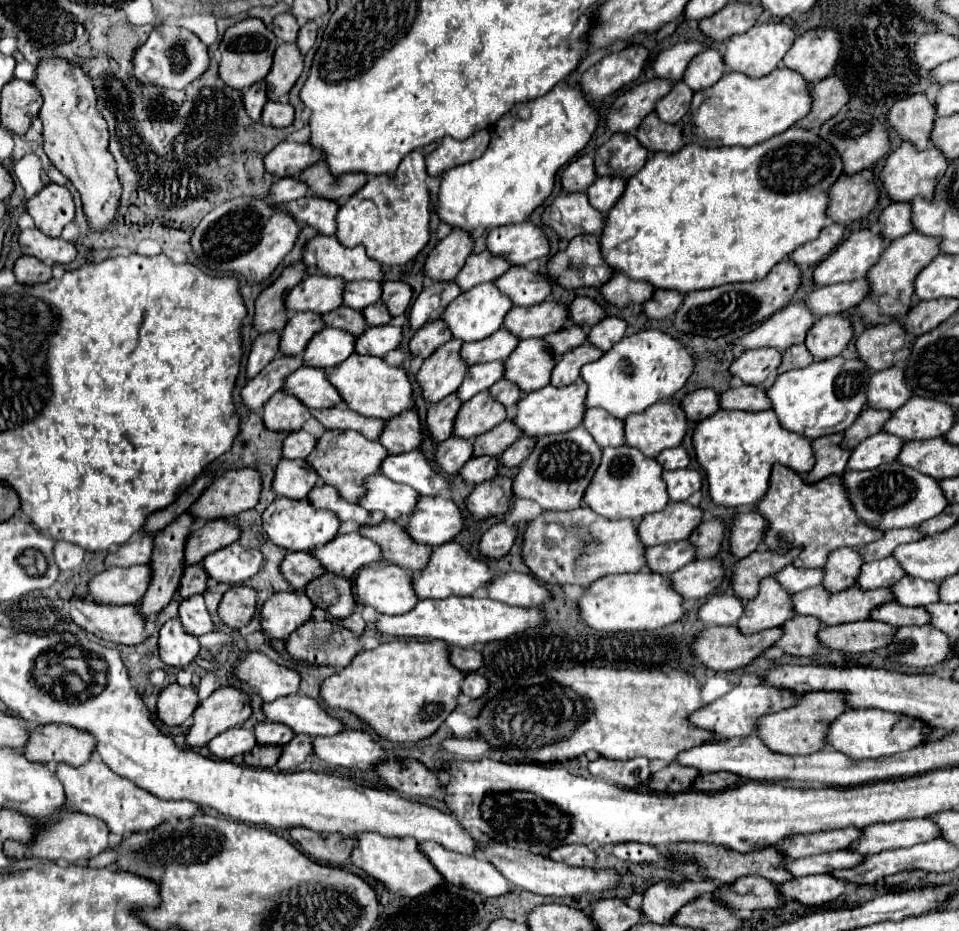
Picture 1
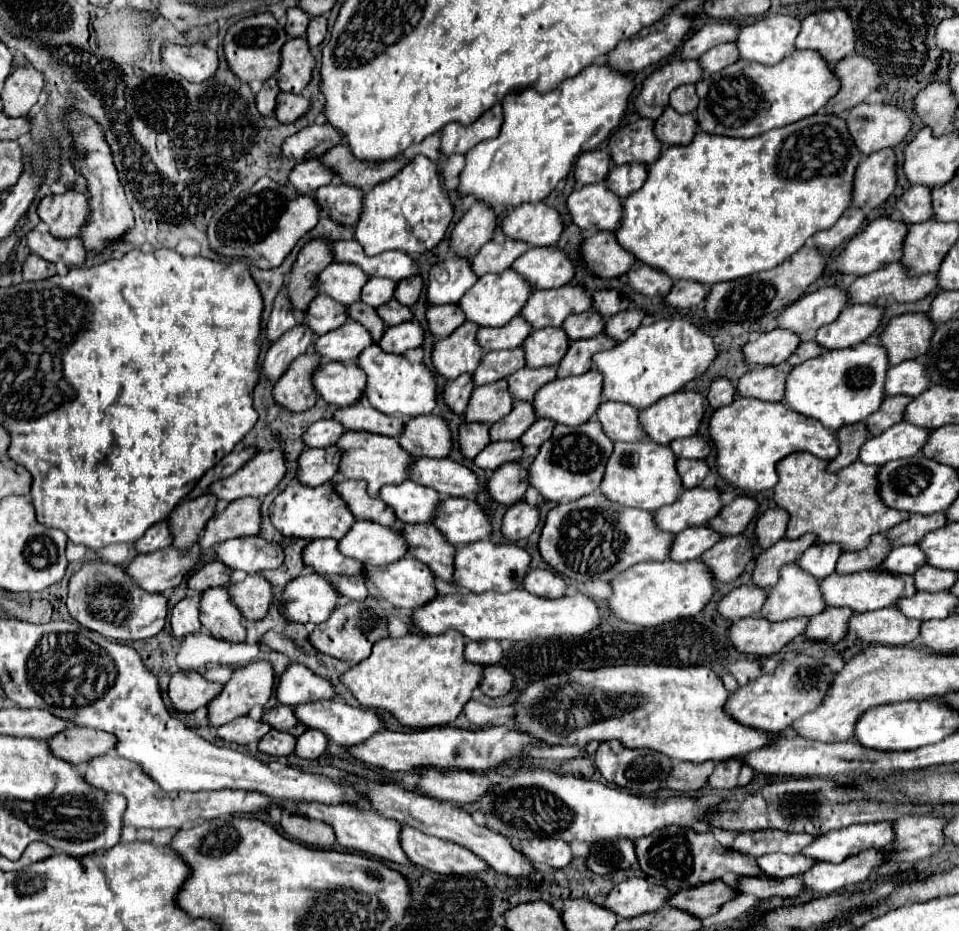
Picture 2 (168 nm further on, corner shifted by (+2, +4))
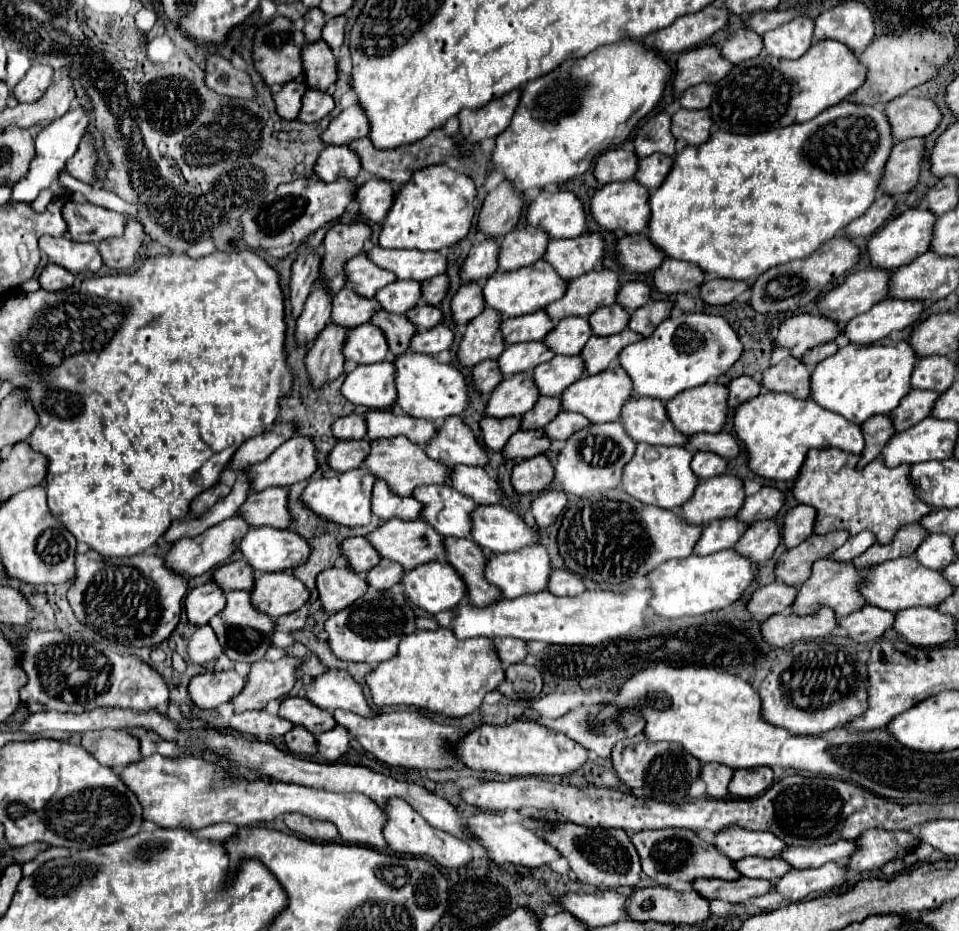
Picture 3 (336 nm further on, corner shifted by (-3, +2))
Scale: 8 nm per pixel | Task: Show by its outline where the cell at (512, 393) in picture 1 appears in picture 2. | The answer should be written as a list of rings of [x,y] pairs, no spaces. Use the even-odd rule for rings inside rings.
[[[521,368],[507,378],[509,392],[517,400],[533,402],[537,390],[557,378],[557,368]]]

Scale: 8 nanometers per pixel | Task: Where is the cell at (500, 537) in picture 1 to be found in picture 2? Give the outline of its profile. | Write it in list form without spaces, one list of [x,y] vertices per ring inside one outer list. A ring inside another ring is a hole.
[[[517,502],[505,512],[501,532],[507,540],[517,542],[521,538],[527,538],[537,528],[537,524],[539,524],[539,508],[527,502]]]

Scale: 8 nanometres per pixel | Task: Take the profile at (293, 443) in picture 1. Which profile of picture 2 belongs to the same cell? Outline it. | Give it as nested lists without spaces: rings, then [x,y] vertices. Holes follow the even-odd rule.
[[[333,418],[319,420],[305,432],[303,440],[309,448],[325,448],[325,446],[337,444],[339,436],[343,436],[345,430],[347,428],[343,424],[337,424],[337,420],[333,420]]]

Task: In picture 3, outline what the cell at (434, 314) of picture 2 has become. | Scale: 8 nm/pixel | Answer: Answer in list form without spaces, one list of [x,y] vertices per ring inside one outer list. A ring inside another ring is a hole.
[[[476,282],[462,284],[458,288],[458,292],[454,294],[450,308],[452,308],[452,320],[454,320],[456,326],[468,324],[472,318],[482,314],[482,310],[484,310],[484,306],[482,306],[482,286],[476,284]]]

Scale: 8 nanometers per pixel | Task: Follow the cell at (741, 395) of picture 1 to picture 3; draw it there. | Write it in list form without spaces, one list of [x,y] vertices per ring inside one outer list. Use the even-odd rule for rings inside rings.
[[[784,358],[780,364],[770,366],[762,374],[762,388],[770,392],[786,392],[794,398],[808,398],[810,372],[798,358]]]

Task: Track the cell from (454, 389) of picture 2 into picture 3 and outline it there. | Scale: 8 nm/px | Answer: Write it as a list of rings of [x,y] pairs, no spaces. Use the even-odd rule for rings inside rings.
[[[494,360],[480,362],[478,366],[472,368],[472,386],[482,396],[490,394],[500,380],[502,380],[502,374],[498,374],[498,366],[494,366]]]

